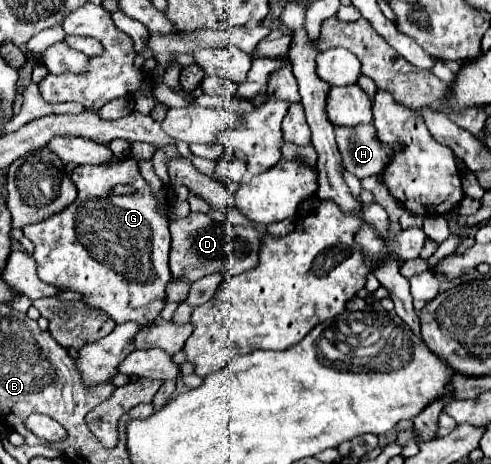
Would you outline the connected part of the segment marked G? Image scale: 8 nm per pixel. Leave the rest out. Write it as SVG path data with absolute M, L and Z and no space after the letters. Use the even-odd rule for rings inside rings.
M128 157L118 161L116 165L82 165L74 169L74 185L78 189L76 201L66 207L62 213L44 219L42 223L26 225L22 231L32 241L34 253L32 257L38 263L38 277L44 283L56 285L60 289L70 289L82 293L82 299L98 309L104 309L116 323L138 323L150 325L158 319L164 303L166 303L166 285L172 281L168 269L168 253L170 253L170 231L168 219L158 211L156 199L150 193L148 183L140 175L138 163ZM128 183L136 187L134 195L114 197L110 189L114 185Z

